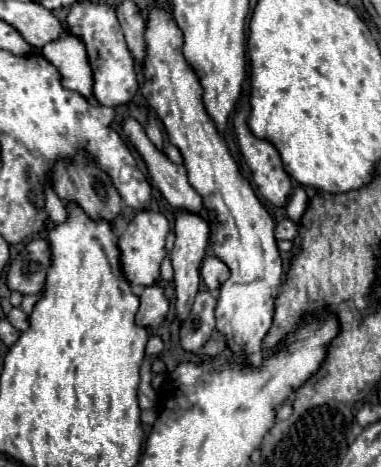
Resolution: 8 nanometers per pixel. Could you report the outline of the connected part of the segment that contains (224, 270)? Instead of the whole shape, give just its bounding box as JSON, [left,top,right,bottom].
[200,256,228,290]

